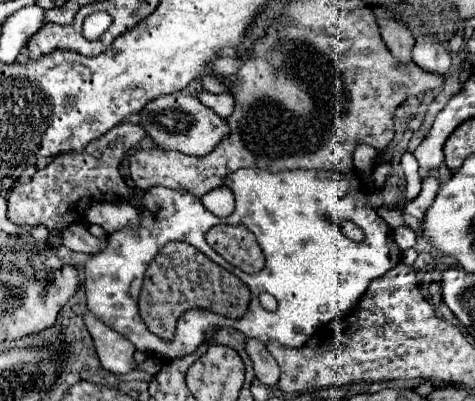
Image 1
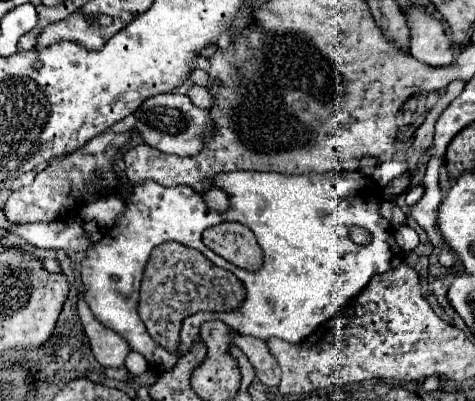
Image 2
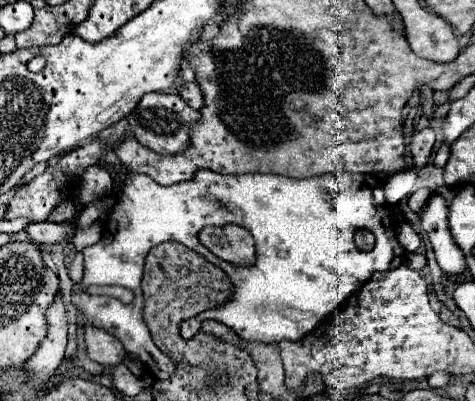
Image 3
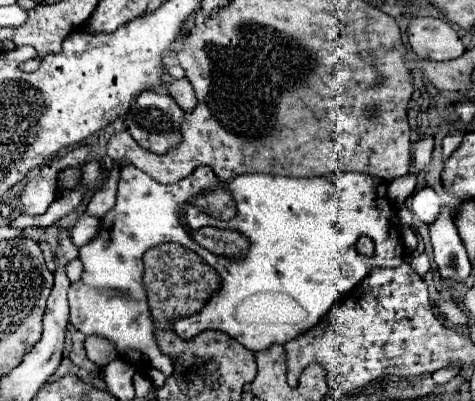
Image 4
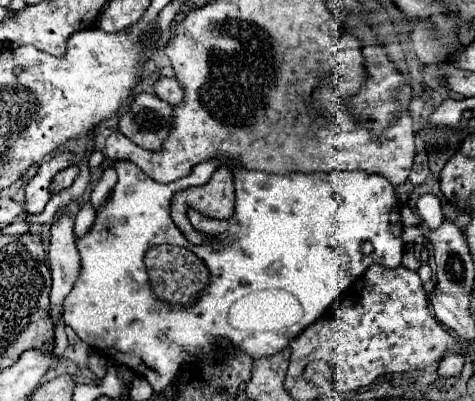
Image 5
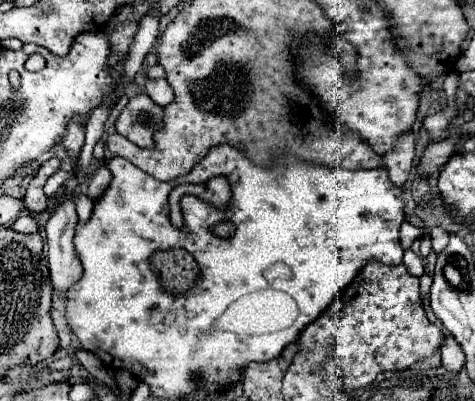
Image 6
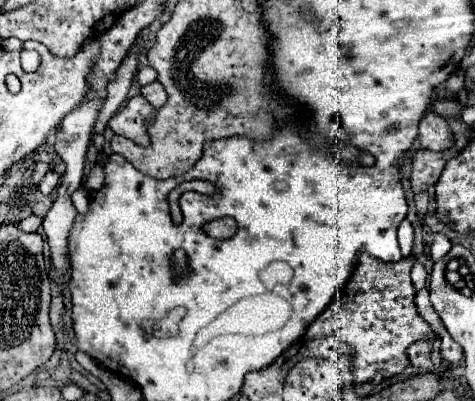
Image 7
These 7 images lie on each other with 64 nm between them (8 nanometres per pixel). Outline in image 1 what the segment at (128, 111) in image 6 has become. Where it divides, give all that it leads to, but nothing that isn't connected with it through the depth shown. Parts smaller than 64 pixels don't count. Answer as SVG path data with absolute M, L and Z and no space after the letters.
M180 92L150 100L140 112L138 124L146 128L146 134L154 140L158 148L176 150L190 156L204 156L212 152L212 148L228 134L228 126L224 118L220 118L214 110L200 104L196 96L188 96Z

